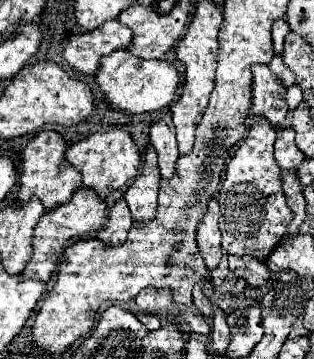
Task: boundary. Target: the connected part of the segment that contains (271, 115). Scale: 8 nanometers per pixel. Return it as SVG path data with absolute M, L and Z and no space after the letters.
M263 64L251 66L251 74L253 74L253 84L251 84L249 110L253 114L265 116L275 126L280 125L289 112L287 100L285 100L287 88L283 86L283 80L275 76L269 70L269 66L263 66Z

